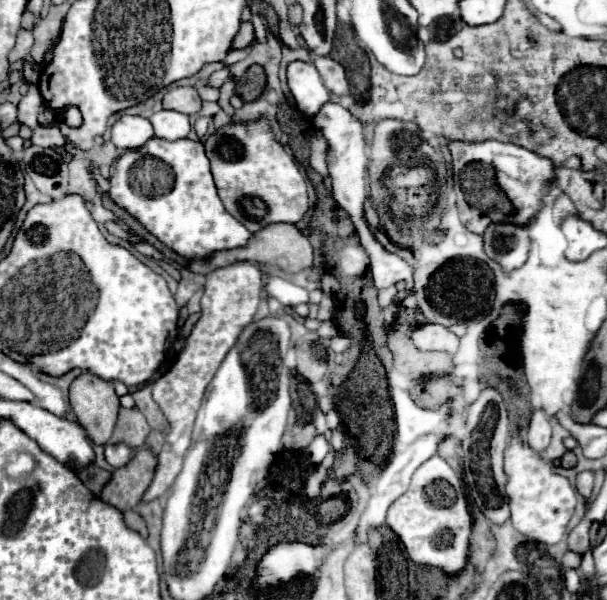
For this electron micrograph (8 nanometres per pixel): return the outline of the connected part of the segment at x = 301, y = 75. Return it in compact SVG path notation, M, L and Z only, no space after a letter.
M292 62L288 66L288 86L296 98L300 112L314 116L328 102L330 92L320 80L318 70L310 62Z

